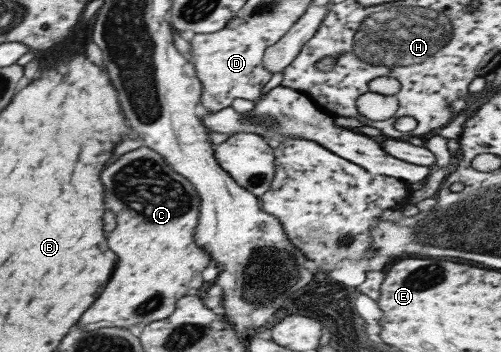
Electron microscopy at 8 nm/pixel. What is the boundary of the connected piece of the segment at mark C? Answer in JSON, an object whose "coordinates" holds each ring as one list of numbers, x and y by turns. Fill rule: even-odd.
{"coordinates":[[143,145,116,157,115,163,105,167,99,177,105,189,105,209,109,209,117,219,113,229,115,233,111,231,107,235,107,247,115,253,117,263,101,295,79,317,77,327,83,331,113,326,128,330,131,325,145,325,169,317,179,297,187,295,189,289,201,287,201,270,210,262,209,254,193,242,198,219,198,196,189,181,175,173,161,155]]}

